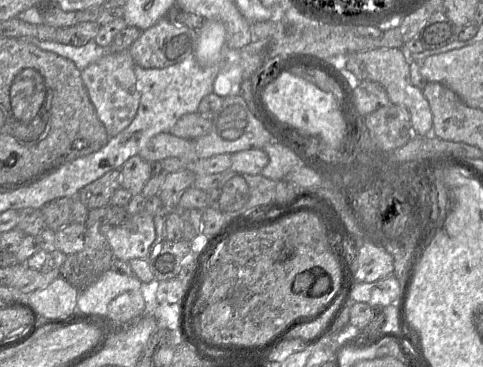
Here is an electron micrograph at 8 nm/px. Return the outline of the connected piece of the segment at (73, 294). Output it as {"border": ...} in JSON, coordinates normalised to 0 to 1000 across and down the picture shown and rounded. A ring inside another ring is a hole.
{"border":[[[122,752],[101,777],[62,798],[58,817],[46,826],[83,877],[97,877],[157,853],[161,809],[161,793]]]}

